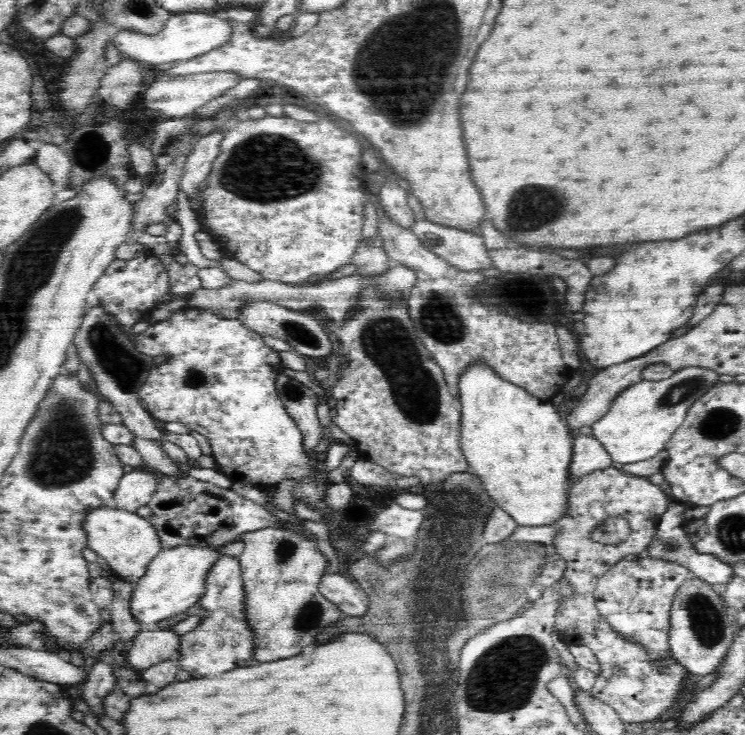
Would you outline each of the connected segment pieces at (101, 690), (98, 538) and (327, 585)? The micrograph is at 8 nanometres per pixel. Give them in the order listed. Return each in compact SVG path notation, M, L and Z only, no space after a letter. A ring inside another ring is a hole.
M110 650L100 652L100 656L97 658L98 662L86 671L82 698L98 717L105 715L104 703L102 702L104 702L106 694L117 690L117 684L113 675L114 667L110 664L112 661Z
M108 506L96 508L86 514L82 529L86 531L88 537L86 547L94 550L103 565L109 565L113 573L111 576L117 576L118 579L138 581L144 576L153 558L163 549L154 525L136 512Z
M326 573L319 582L319 591L346 616L362 616L368 610L367 597L346 574Z

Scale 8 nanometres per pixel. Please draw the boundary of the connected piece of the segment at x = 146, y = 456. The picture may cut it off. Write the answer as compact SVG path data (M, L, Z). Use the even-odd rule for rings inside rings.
M135 435L132 446L142 455L146 466L158 475L183 476L186 473L178 467L179 463L174 462L166 454L166 451L161 447L160 441L146 440Z

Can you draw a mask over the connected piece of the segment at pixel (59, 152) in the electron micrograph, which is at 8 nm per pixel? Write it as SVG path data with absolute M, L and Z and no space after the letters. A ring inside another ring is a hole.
M43 142L42 146L37 149L34 163L48 174L57 189L74 188L74 186L69 186L72 164L66 150L59 147L59 145Z

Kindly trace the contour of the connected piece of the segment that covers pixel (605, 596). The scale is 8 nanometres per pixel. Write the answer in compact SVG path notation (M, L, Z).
M650 557L632 561L622 559L598 580L594 590L596 608L614 631L646 648L654 661L654 667L659 667L661 660L671 651L669 616L674 595L690 576L692 573L676 562Z

